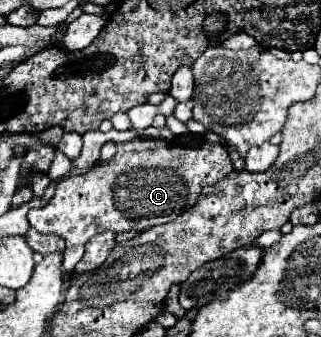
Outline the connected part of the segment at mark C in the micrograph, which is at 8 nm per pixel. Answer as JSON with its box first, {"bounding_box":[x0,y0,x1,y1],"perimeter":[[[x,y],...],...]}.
{"bounding_box":[28,139,232,273],"perimeter":[[[134,139],[128,143],[118,145],[116,155],[90,169],[84,175],[74,175],[58,183],[54,199],[42,207],[42,209],[30,209],[28,221],[30,225],[40,233],[56,233],[66,241],[66,253],[64,253],[64,271],[74,273],[74,265],[84,255],[84,245],[90,237],[104,233],[104,231],[144,231],[154,225],[164,225],[174,221],[180,213],[190,209],[202,187],[218,183],[222,177],[226,177],[232,171],[232,161],[228,157],[226,147],[216,143],[204,143],[200,147],[184,147],[180,143],[160,141],[160,139]]]}

